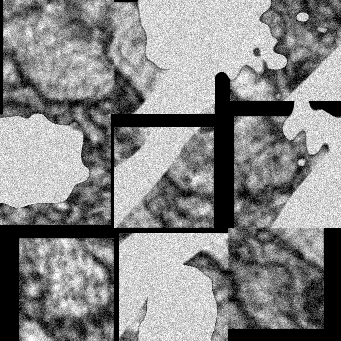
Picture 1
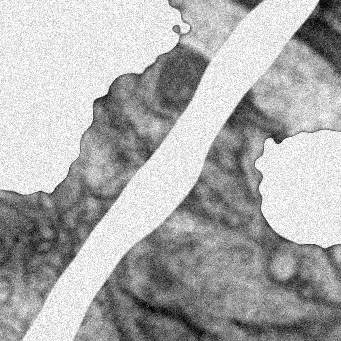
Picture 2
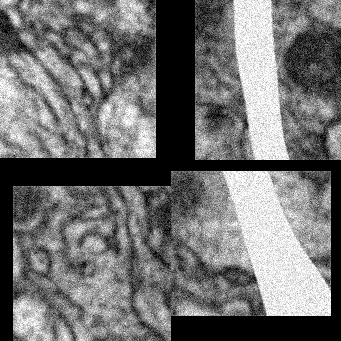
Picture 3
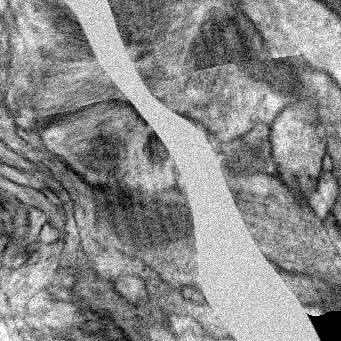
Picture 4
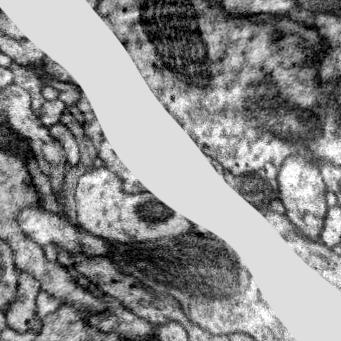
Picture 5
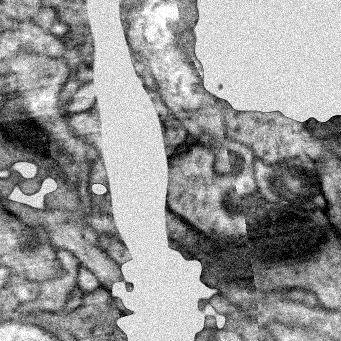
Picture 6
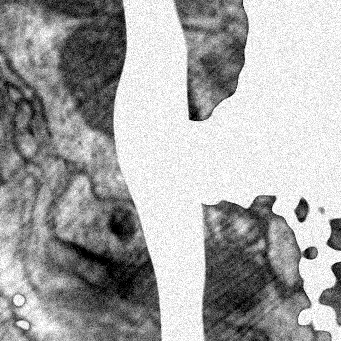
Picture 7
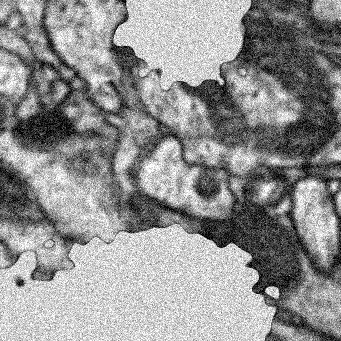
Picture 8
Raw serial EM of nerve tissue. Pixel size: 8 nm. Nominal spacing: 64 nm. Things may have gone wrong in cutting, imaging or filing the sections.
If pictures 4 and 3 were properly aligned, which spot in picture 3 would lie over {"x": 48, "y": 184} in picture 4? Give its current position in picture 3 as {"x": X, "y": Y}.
{"x": 104, "y": 190}

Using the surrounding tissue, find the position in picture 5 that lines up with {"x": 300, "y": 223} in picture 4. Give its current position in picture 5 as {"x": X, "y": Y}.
{"x": 310, "y": 257}

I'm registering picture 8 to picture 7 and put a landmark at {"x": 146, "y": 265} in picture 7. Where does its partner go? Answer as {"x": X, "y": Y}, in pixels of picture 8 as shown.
{"x": 228, "y": 219}

